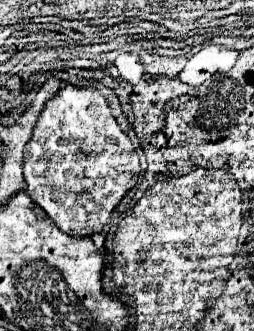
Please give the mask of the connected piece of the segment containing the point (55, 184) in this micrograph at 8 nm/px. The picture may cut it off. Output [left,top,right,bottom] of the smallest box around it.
[23,82,139,236]

